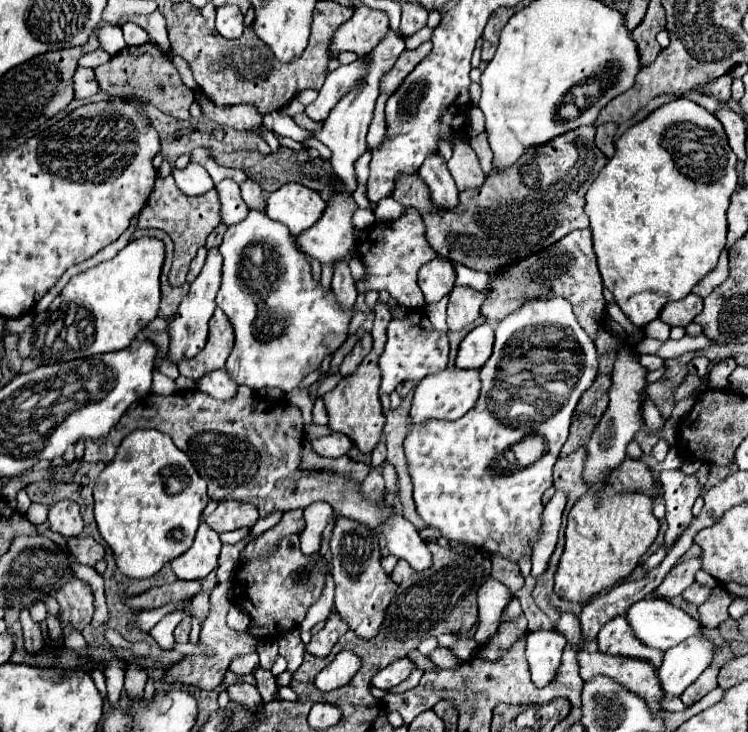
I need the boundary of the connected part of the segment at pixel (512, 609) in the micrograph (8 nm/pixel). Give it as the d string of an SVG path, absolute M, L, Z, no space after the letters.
M513 599L513 601L505 607L505 611L503 611L503 615L501 615L499 623L515 621L515 619L517 619L517 617L521 617L521 615L523 615L523 611L521 611L521 605L519 605L519 599Z

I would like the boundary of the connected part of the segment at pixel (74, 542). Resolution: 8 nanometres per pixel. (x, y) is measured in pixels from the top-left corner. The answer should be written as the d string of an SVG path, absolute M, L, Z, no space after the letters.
M71 537L67 545L69 545L69 553L75 555L75 559L81 565L95 567L95 563L105 557L103 545L99 545L93 537Z

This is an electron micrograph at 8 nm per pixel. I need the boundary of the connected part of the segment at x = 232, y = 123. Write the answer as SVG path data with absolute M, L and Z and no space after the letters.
M197 93L197 103L203 109L203 115L237 130L250 130L261 125L263 116L254 105L235 105L235 107L217 107L207 95Z

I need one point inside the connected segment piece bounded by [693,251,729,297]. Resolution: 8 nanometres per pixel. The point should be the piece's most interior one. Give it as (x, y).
(705, 286)

